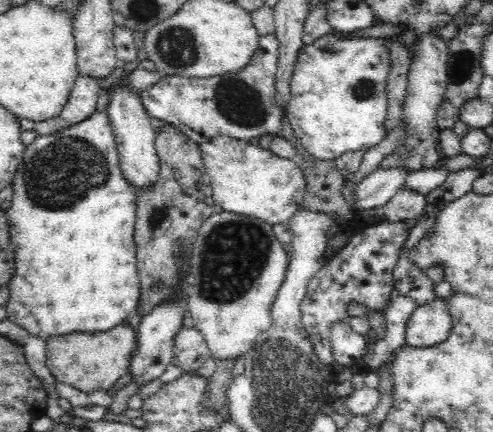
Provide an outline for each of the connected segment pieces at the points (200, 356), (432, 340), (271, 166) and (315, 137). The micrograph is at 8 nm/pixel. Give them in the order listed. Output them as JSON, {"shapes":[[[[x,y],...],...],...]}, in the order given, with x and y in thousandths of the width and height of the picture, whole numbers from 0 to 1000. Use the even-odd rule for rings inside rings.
{"shapes":[[[[398,757],[363,759],[351,803],[349,843],[369,852],[373,863],[406,852],[422,829],[428,829],[418,785],[402,771]]],[[[884,690],[844,713],[828,741],[822,799],[834,806],[868,806],[897,796],[913,778],[919,748],[901,692]]],[[[442,313],[406,329],[404,345],[416,384],[416,403],[422,403],[428,417],[432,458],[438,470],[446,472],[452,488],[515,500],[552,521],[580,519],[588,502],[598,498],[615,461],[623,456],[623,421],[604,377],[556,356],[546,343],[531,343],[527,336],[469,315]]],[[[724,72],[653,81],[633,102],[613,102],[590,178],[590,229],[582,269],[600,319],[629,356],[649,370],[677,370],[698,352],[742,347],[771,333],[791,301],[781,296],[787,264],[787,181],[793,125],[773,88],[726,83]]]]}

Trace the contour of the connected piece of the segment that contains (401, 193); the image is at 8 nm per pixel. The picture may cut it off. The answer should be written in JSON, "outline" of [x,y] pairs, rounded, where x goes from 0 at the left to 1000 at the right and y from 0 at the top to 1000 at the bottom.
{"outline":[[[819,426],[775,477],[775,486],[781,505],[789,512],[819,516],[826,509],[836,509],[836,505],[846,507],[860,491],[862,477],[862,454]]]}

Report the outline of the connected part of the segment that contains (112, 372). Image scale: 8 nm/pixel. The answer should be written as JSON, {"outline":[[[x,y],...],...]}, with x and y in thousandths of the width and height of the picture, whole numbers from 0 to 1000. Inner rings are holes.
{"outline":[[[243,748],[217,769],[142,769],[105,778],[95,789],[93,843],[116,884],[142,889],[166,907],[221,903],[262,859],[272,810],[280,806],[280,778],[260,748]]]}

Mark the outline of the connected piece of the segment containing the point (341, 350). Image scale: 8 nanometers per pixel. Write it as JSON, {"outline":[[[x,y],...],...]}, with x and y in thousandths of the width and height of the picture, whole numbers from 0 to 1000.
{"outline":[[[677,750],[669,789],[682,850],[700,843],[720,856],[734,845],[748,803],[740,778],[726,775],[708,750]]]}

